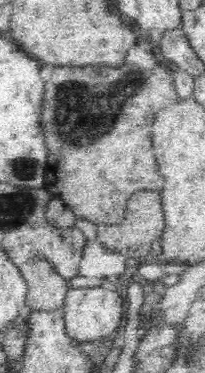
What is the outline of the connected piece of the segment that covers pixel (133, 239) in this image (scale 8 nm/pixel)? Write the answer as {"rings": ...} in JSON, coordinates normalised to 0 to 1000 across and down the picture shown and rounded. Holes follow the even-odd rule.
{"rings":[[[668,512],[615,550],[610,590],[580,601],[473,601],[473,635],[463,641],[527,670],[600,678],[620,689],[698,689],[737,673],[737,657],[766,635],[785,635],[810,609],[795,592],[795,555],[785,517],[766,512]],[[746,544],[746,550],[737,550]]]}

